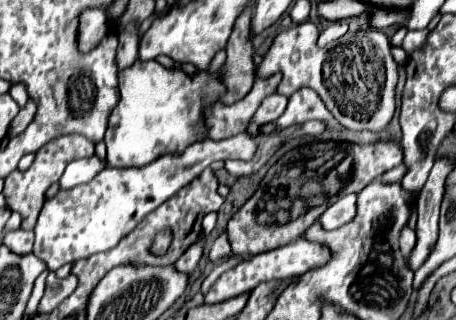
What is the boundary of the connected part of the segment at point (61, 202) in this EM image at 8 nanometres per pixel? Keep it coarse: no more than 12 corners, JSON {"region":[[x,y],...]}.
{"region":[[248,134],[142,168],[104,168],[44,202],[32,254],[48,270],[114,248]]}

